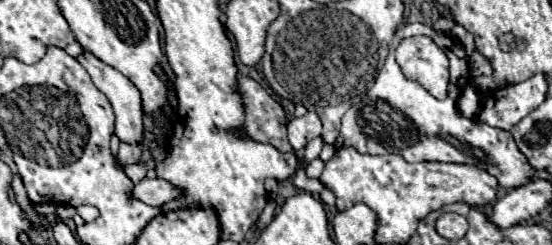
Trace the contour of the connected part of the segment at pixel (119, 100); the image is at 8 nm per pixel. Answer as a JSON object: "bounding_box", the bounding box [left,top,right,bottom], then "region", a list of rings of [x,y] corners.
{"bounding_box":[79,51,143,143],"region":[[[89,51],[79,57],[95,87],[107,95],[115,111],[115,135],[121,141],[137,143],[143,137],[143,103],[135,85],[117,69],[105,65]]]}

